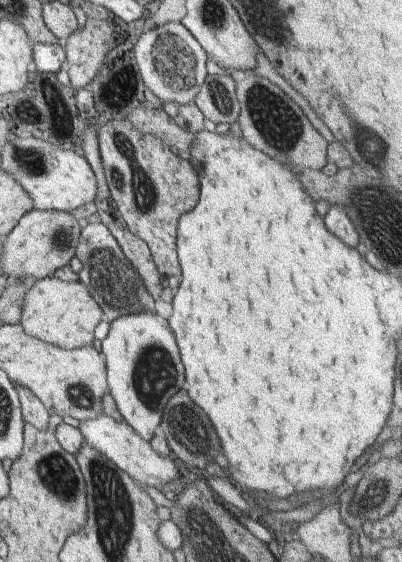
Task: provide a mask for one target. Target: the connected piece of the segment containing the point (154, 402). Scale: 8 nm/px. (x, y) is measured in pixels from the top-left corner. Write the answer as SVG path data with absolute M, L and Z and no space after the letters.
M149 303L144 311L121 315L110 322L110 330L105 339L101 342L101 351L105 358L107 383L109 393L115 400L115 405L120 411L123 419L135 433L139 433L143 439L150 441L156 433L157 425L160 425L163 412L169 399L179 391L186 389L185 369L181 361L179 347L174 333L169 329L168 320L156 307Z

